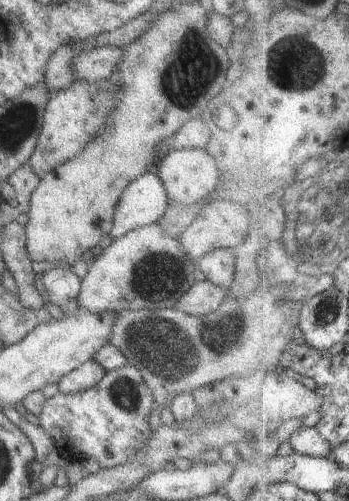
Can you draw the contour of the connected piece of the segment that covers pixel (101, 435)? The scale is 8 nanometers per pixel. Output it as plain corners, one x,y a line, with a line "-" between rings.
128,362
106,373
91,388
76,393
59,393
44,399
37,420
43,432
51,438
59,456
71,462
87,462
91,466
114,467
132,459
148,441
152,431
148,427
148,414
154,407
151,391
143,382
141,373

